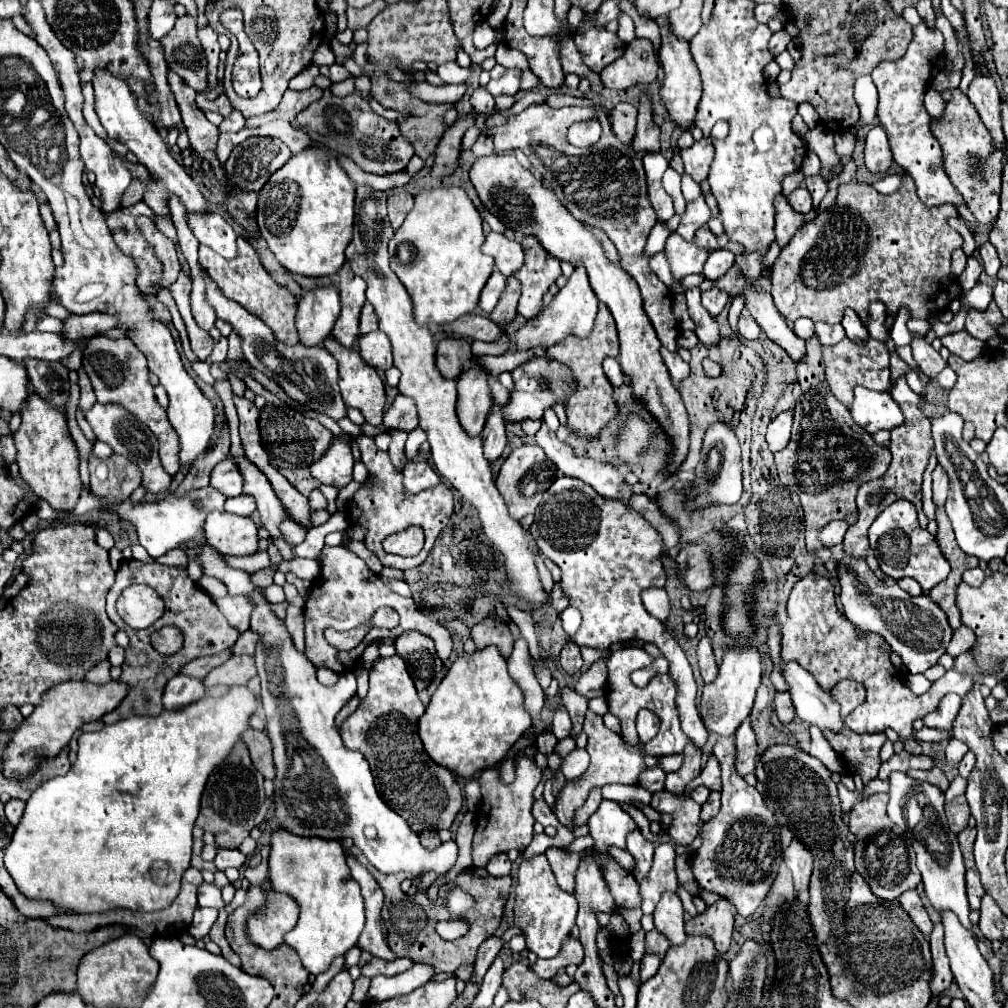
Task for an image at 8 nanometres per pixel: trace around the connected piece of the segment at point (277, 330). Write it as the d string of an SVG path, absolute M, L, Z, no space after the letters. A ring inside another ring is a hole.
M239 238L239 258L235 258L235 262L227 262L223 256L211 252L207 246L199 246L199 264L211 274L211 278L215 278L217 286L223 288L223 294L227 298L239 302L247 312L251 312L253 316L261 318L267 326L271 326L279 342L285 344L299 342L299 334L295 328L297 298L285 286L279 286L279 282L275 282L269 276L269 272L261 266L255 248L247 240Z

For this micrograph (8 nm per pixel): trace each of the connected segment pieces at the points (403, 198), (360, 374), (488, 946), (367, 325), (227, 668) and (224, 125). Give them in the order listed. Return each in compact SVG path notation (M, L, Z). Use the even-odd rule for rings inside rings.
M399 192L399 194L391 194L387 198L387 212L389 212L389 220L391 226L397 230L403 222L403 218L407 216L407 212L413 206L413 196L409 192Z
M333 336L325 338L325 348L327 352L333 354L333 358L339 362L339 388L341 388L341 396L343 402L347 406L359 408L361 414L365 416L365 422L373 424L373 426L381 426L383 424L383 404L385 404L385 388L383 388L383 380L379 378L379 374L375 372L373 366L369 366L361 354L359 354L359 336L355 338L355 344L345 348L341 346Z
M491 936L491 938L487 938L487 940L481 944L479 954L477 954L477 960L475 960L475 972L473 972L471 980L469 980L471 984L475 984L475 982L481 984L487 968L491 966L491 962L495 960L495 956L499 954L501 946L503 946L503 942L501 942L497 936Z
M367 302L365 306L363 306L363 310L361 310L361 334L367 334L367 332L373 332L375 328L379 326L379 322L377 322L377 314L375 314L375 310L371 308L371 304Z
M241 654L241 656L231 656L225 664L221 664L219 668L211 670L205 676L205 686L215 686L215 684L247 684L253 676L257 674L257 666L255 666L255 658Z
M233 110L229 116L223 118L223 122L219 124L219 132L225 134L225 132L239 132L241 128L245 126L245 118L241 116L241 112Z

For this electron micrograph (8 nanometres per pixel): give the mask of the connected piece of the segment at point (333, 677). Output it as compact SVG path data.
M317 668L317 679L325 686L333 686L337 683L339 675L327 668Z

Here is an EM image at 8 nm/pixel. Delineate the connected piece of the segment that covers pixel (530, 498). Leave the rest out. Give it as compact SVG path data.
M525 444L525 446L513 448L513 452L507 456L507 460L503 462L503 466L499 470L499 476L497 476L497 488L503 494L503 498L507 502L507 508L509 508L509 514L515 520L535 512L543 494L547 492L547 488L553 482L555 482L555 464L535 444Z

